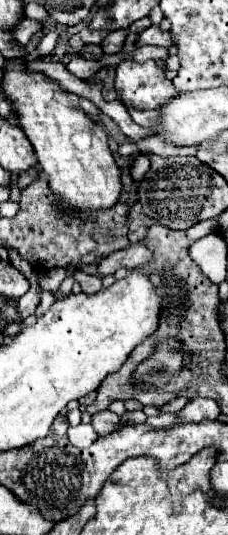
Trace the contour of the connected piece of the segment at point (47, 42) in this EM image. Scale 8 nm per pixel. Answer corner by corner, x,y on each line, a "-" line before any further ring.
49,31
41,39
41,41
38,44
36,49
41,52
43,57
49,56
50,54
52,54
54,52
56,43
58,41
57,40
58,37
59,37
58,33
53,32
53,31

